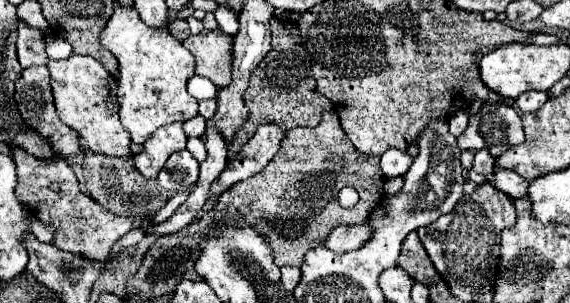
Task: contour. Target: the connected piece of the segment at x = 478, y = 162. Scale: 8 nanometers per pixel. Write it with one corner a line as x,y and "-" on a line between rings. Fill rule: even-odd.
479,150
479,152
475,154
475,160
473,160
473,170
479,172
479,174
491,176
491,174
493,174
493,168
495,168
493,156
491,156
489,152
485,152
485,150

